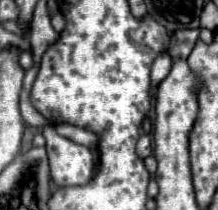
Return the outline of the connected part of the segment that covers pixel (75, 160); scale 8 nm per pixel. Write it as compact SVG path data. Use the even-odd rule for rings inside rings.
M52 125L42 131L50 157L50 175L56 185L86 185L94 173L94 155L88 147L78 145L56 133Z

